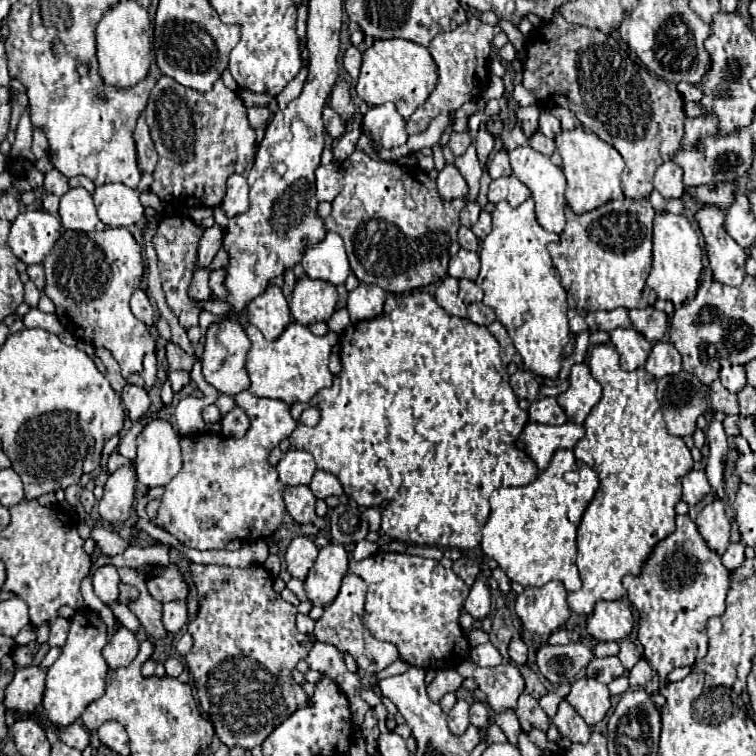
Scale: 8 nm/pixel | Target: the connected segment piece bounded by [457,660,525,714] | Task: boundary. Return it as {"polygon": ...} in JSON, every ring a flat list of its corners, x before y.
{"polygon":[[465,660,457,666,457,672,463,678,473,678,479,690,485,692,489,708,499,714,505,710,515,710,517,698,525,692,525,680,517,666,499,664,493,668,481,668]]}

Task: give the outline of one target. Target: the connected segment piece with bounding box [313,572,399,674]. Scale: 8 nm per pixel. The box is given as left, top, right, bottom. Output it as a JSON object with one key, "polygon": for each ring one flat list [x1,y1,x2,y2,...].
{"polygon":[[347,572,341,584,341,590,337,594,337,598,333,600,333,604,329,608,325,608,323,616,315,622,315,638,319,642,325,644,333,644,335,648,339,648,341,652,347,652,355,658,357,666,363,668,365,672,381,672,383,668,387,668,389,664,393,664,399,654,397,648,391,642,381,642,377,638,373,638,363,622,363,602,365,602,365,594,367,594,367,584,363,582,363,578]]}

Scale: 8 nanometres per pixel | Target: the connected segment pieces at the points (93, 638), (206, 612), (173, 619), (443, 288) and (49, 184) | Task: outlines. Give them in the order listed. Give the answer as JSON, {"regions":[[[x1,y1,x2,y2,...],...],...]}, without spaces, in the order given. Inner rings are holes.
{"regions":[[[85,610,77,612,71,618,71,630,65,646,61,648,61,656,47,670,47,686,43,694,43,716,57,728,65,728,73,724,83,710,103,696,105,678,107,678,107,662,103,660,103,646,107,642,107,630,97,612]],[[189,564,189,570,193,574,201,606,197,618,187,626,187,632,193,636,193,648,185,656,185,662,195,680,199,704,203,712,209,714,215,734,227,748,241,746,243,750,251,750,261,746,265,738,295,710,309,704,309,696,303,692,301,684,293,680,293,670,299,660,307,658,313,642,309,636,297,632,297,608,273,590,273,576,263,566,229,568]],[[171,600,163,604,163,626,167,632,177,634,187,622,187,602,185,600]],[[445,276,443,282,441,282,441,286,439,286,437,292,435,292,435,302,437,302,441,308,445,308,449,314,465,318,465,316,467,316,467,306,465,306,463,300,457,296,457,292,459,292,459,280]],[[53,168,51,172,45,174,45,190,47,190,49,194,63,196,63,194,69,190,69,186,67,186,67,178,65,178,59,170]]]}

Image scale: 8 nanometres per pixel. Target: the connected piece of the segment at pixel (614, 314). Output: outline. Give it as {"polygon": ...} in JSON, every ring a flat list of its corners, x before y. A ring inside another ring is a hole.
{"polygon":[[617,308,617,310,609,310,609,312,605,312,605,310,589,312,585,320,587,320,591,332,595,332,595,330,611,332,615,328,629,328,631,326,629,314,625,308]]}

